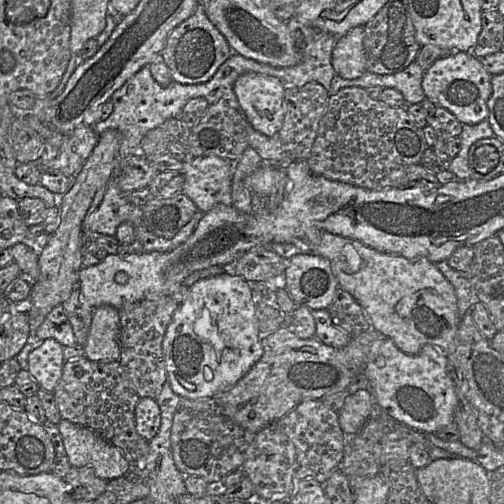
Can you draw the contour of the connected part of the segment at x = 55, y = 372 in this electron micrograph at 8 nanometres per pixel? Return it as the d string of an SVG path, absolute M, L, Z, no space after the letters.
M54 338L43 340L28 355L28 371L40 388L53 392L63 374L64 347Z

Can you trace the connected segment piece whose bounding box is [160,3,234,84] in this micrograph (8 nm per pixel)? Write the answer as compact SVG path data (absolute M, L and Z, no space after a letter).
M199 3L192 15L171 31L160 56L169 68L173 82L198 84L209 81L232 53L227 40L209 20L204 6Z

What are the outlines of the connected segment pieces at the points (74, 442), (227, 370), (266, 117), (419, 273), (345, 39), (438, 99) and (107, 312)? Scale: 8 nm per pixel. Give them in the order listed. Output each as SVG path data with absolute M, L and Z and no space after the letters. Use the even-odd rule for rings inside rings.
M62 419L58 425L72 466L90 466L107 481L124 475L130 466L123 452L94 430Z
M226 272L198 280L175 311L162 342L167 380L173 392L181 398L198 400L217 396L232 387L262 357L261 338L256 317L256 295L247 280Z
M247 72L236 79L233 89L251 126L264 135L276 136L284 119L284 83L274 76Z
M330 232L321 233L318 244L311 245L314 253L329 260L338 286L348 291L363 308L372 328L391 338L402 352L416 355L421 348L430 344L445 355L454 351L456 335L461 317L458 313L457 297L452 284L425 257L407 259L403 256L378 251L364 243Z
M357 26L338 38L332 51L332 66L337 75L357 79L366 71L365 27Z
M458 52L455 55L437 59L428 68L422 80L425 96L449 110L462 124L475 125L487 120L488 99L492 93L492 75L472 53Z
M110 305L96 307L86 343L85 357L96 362L115 362L121 354L120 312Z

